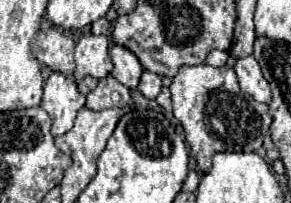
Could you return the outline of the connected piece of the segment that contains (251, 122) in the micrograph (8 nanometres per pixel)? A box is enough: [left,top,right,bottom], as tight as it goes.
[170,64,270,172]

